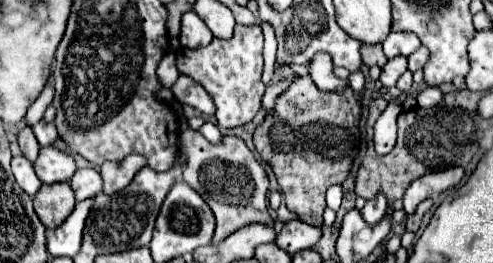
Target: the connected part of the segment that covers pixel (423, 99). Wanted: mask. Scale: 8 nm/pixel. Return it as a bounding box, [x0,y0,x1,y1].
[416,86,442,108]

